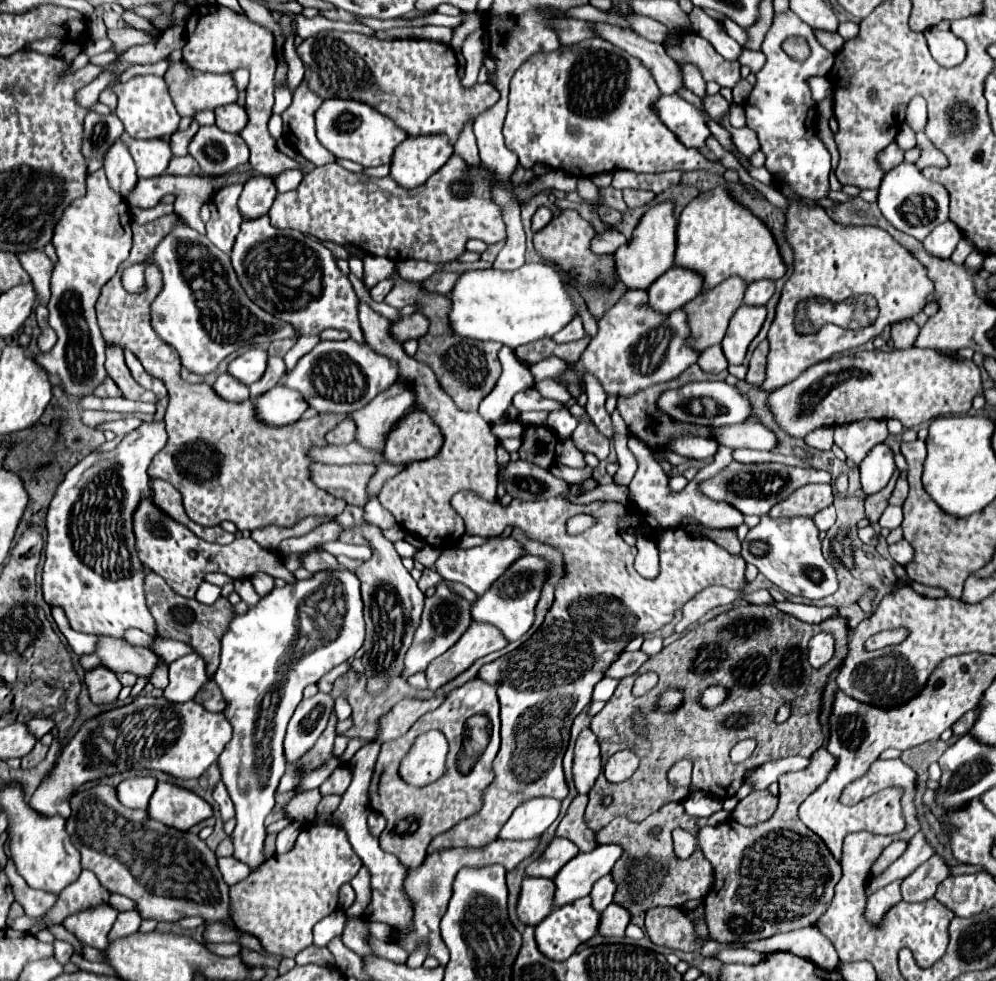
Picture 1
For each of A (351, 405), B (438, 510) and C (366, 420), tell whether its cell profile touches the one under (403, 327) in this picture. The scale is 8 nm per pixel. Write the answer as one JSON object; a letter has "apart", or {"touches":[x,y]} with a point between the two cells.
{"A":"apart","B":{"touches":[393,335]},"C":"apart"}

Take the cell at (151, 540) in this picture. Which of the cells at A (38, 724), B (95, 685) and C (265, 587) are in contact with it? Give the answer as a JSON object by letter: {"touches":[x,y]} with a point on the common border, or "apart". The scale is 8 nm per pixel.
{"A":"apart","B":"apart","C":{"touches":[265,574]}}

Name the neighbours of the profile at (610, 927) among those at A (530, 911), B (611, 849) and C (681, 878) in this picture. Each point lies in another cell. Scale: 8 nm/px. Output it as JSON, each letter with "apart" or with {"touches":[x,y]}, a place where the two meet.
{"A":"apart","B":"apart","C":{"touches":[623,906]}}

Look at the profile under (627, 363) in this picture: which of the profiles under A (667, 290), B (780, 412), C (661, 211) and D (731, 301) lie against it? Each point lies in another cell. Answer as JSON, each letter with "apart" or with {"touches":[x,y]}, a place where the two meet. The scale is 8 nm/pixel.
{"A":{"touches":[659,311]},"B":"apart","C":{"touches":[638,288]},"D":{"touches":[690,332]}}

